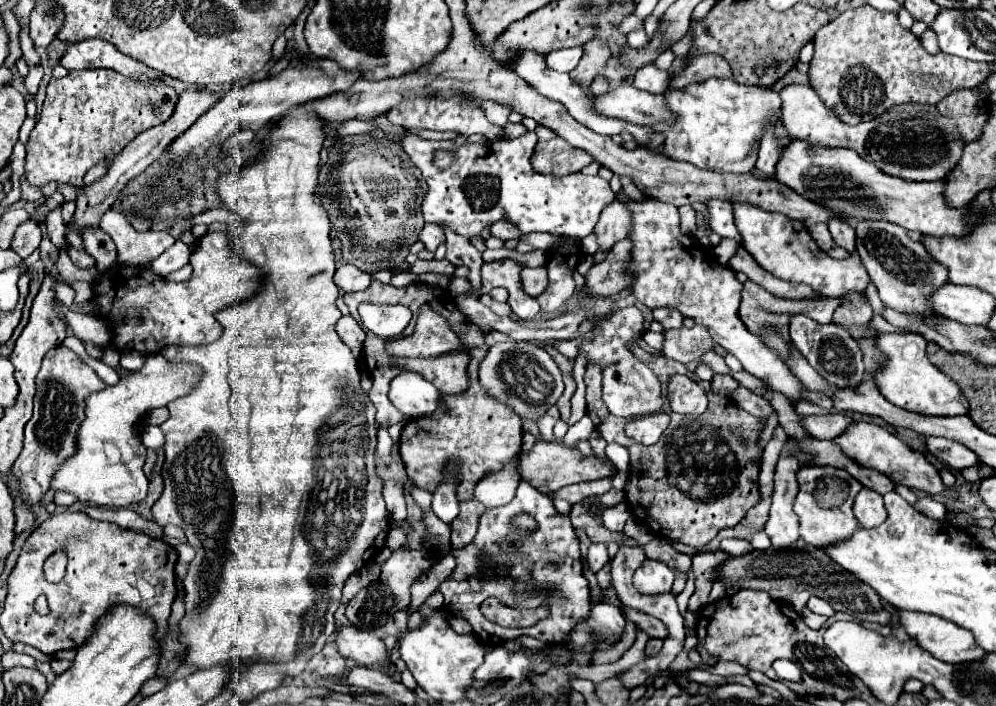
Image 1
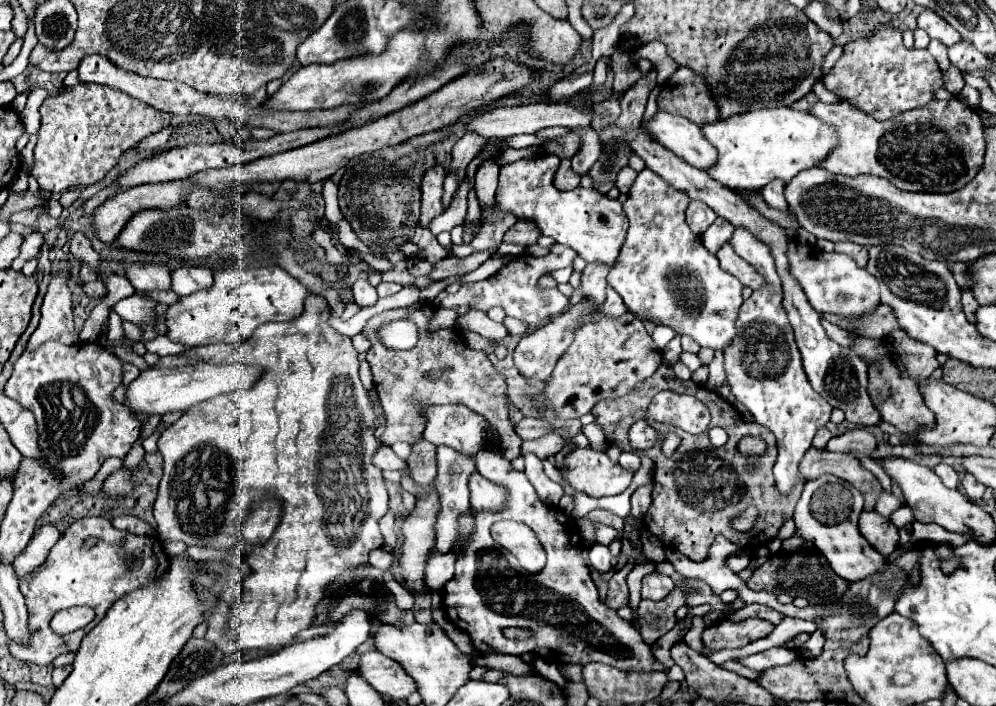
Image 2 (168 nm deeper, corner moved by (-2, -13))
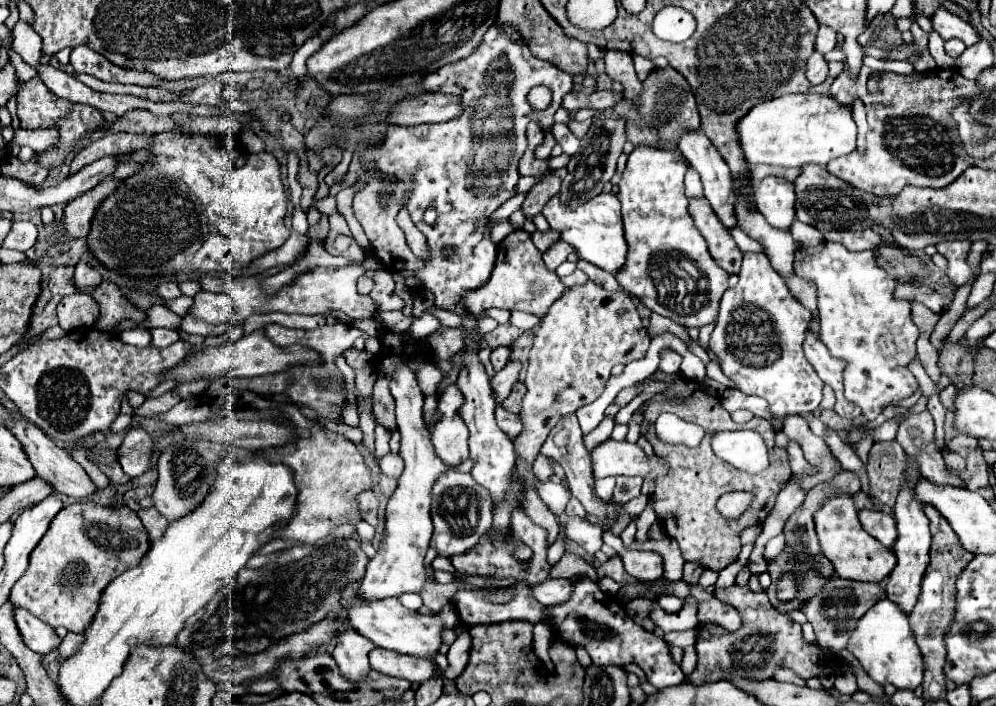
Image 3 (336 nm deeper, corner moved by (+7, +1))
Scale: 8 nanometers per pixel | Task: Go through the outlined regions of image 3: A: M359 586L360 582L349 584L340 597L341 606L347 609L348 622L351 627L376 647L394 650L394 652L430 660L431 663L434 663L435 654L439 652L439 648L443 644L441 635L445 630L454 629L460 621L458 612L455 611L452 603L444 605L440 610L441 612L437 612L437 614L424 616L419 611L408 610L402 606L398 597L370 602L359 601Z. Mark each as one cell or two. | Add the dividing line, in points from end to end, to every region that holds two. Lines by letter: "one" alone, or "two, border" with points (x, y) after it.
A: one

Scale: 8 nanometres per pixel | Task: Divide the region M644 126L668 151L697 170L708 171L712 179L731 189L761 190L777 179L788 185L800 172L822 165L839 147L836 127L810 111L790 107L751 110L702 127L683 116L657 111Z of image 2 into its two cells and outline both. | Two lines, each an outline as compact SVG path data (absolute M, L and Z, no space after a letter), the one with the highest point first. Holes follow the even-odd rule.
M790 107L751 110L701 127L704 138L717 150L718 163L708 174L731 189L761 190L774 180L788 185L797 174L819 167L839 147L839 133L810 111Z
M657 111L644 126L655 141L697 170L709 171L718 163L716 148L704 138L701 126L691 120Z

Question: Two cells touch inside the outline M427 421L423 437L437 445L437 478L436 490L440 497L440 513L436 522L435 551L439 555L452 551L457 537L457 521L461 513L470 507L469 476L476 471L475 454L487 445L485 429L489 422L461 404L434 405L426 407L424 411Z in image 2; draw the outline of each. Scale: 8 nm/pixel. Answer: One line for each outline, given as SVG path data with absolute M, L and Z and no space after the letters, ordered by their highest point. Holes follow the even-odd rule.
M429 406L424 415L427 424L423 437L432 444L449 446L469 457L487 445L485 429L489 425L488 420L467 406Z
M437 445L437 478L436 490L440 497L440 513L436 522L435 551L439 555L452 551L457 537L457 521L461 513L470 507L470 490L468 489L469 476L476 471L475 456L465 456L445 445Z

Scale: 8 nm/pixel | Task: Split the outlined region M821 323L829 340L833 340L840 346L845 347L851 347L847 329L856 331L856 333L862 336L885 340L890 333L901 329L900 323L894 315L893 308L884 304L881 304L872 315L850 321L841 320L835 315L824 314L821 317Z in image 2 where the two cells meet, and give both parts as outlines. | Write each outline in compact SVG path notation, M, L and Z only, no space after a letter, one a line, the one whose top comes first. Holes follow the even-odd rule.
M881 304L872 315L850 321L841 320L838 316L829 314L824 314L822 317L841 328L851 329L862 336L873 337L873 339L886 340L890 333L901 329L900 323L894 315L893 308L884 304Z
M821 317L821 323L822 327L824 327L824 331L826 331L826 334L828 335L829 340L837 342L840 346L851 347L851 340L845 328L832 324L832 322L823 317Z

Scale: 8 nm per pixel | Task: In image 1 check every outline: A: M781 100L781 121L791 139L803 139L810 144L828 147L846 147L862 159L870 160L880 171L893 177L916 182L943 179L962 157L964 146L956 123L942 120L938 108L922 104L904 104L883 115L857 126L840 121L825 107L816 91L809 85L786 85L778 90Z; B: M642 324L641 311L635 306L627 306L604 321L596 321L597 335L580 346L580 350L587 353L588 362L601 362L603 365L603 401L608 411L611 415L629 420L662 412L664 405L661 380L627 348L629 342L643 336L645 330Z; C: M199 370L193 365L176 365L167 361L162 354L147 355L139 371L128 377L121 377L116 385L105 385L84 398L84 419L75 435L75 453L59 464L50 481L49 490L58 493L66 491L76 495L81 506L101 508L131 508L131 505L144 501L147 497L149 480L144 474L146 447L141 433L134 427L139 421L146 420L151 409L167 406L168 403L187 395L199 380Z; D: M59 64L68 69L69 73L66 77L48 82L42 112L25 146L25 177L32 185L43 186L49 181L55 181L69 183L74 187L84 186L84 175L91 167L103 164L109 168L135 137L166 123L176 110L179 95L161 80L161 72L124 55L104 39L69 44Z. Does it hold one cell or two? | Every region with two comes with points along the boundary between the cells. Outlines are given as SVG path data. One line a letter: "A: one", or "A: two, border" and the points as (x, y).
A: one
B: one
C: one
D: two, border (69, 71), (73, 69), (103, 67), (117, 70), (122, 74), (144, 81), (160, 80)

